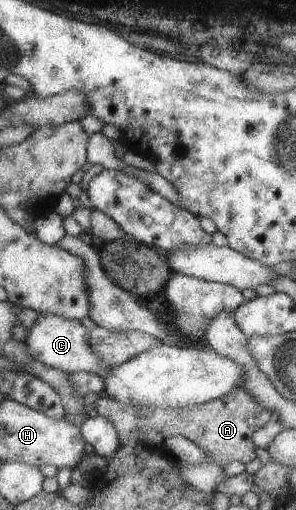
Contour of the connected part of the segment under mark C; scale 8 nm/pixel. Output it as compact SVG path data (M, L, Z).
M38 314L29 328L25 329L24 343L32 358L58 371L73 374L73 372L89 372L105 378L111 368L105 366L93 348L87 342L87 329L79 321L61 318L53 314Z

